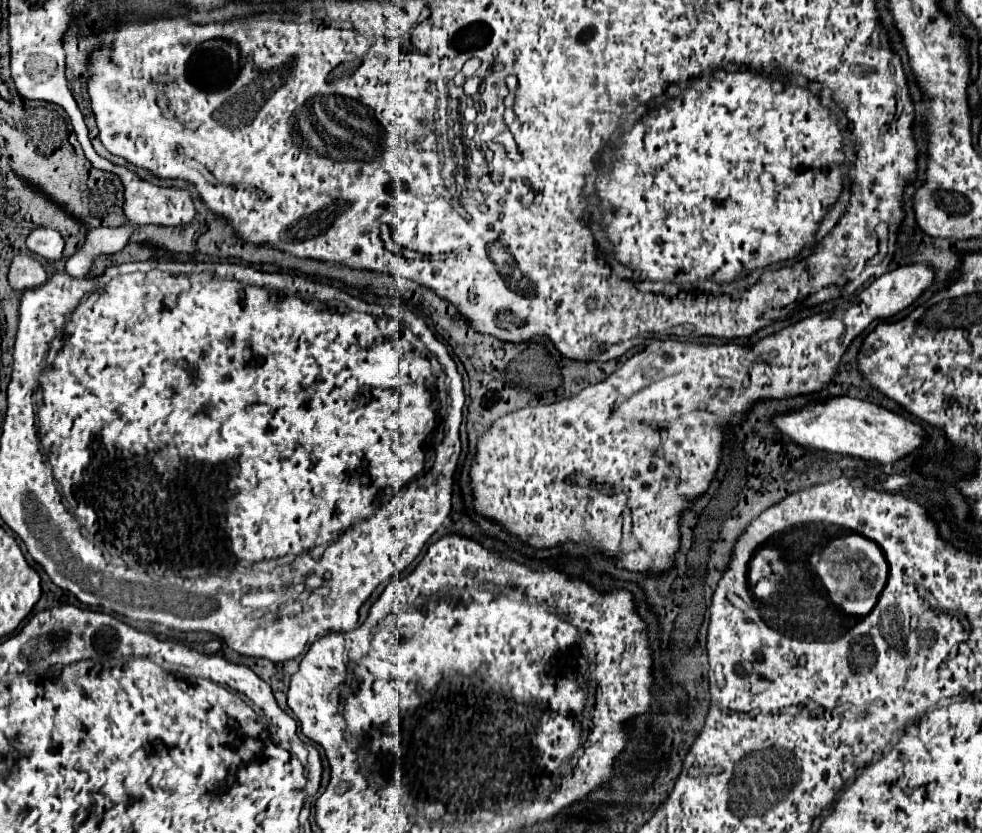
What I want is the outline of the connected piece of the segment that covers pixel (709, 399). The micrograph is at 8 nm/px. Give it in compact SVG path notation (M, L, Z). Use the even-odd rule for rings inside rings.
M908 264L908 266L900 266L892 272L882 274L880 278L876 278L870 286L866 286L864 290L860 290L852 300L846 300L842 306L834 308L834 310L826 310L826 312L816 312L812 316L802 318L796 324L790 324L762 340L758 340L754 346L742 346L742 344L696 344L696 342L680 342L680 340L654 340L650 342L642 352L634 354L626 364L622 364L612 376L608 376L604 382L596 384L596 386L588 386L584 388L580 394L560 400L556 404L550 406L526 406L522 410L510 412L506 416L502 416L500 420L496 420L492 424L490 430L486 430L486 434L478 440L478 454L476 454L476 462L472 464L470 470L470 480L472 480L472 492L476 498L476 510L488 518L494 518L496 522L500 522L502 526L506 526L508 532L518 534L522 540L526 540L530 546L536 548L546 548L546 546L556 546L556 544L564 544L568 540L582 540L588 546L596 546L600 548L606 556L616 558L616 562L622 568L628 570L654 570L654 572L664 572L666 568L672 566L672 558L680 546L680 532L678 532L678 518L682 514L684 508L688 508L692 504L694 498L702 496L708 490L710 480L714 478L714 472L718 468L720 462L720 448L724 442L724 428L726 424L736 424L742 420L742 416L746 414L746 410L750 408L752 402L762 400L762 398L786 398L786 396L796 396L796 394L810 394L810 392L818 392L822 390L832 376L836 374L840 356L844 354L844 350L848 348L848 344L870 326L872 320L876 318L890 318L894 314L898 314L900 310L904 310L906 306L910 306L932 282L934 278L934 270L928 264ZM624 506L630 510L630 518L632 518L632 536L636 540L636 548L624 548L622 546L622 510Z

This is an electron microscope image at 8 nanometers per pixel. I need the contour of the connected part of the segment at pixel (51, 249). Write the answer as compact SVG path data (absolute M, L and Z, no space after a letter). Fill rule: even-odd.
M36 228L26 238L26 246L32 254L36 254L48 262L58 262L58 260L62 260L62 254L64 254L62 234L56 230L50 230L50 228Z

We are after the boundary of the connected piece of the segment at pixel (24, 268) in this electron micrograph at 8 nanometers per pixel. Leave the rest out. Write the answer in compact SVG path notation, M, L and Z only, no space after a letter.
M16 256L12 260L8 280L14 290L38 288L46 282L46 278L48 278L48 274L46 274L44 266L40 264L40 260L32 258L32 256Z

